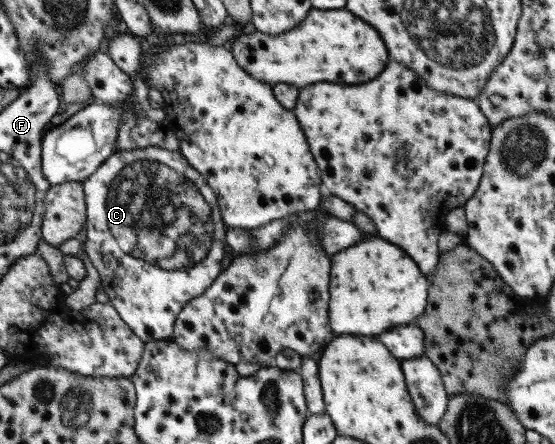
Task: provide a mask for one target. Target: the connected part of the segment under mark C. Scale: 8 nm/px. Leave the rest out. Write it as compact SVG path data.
M161 147L114 151L81 185L86 213L86 260L97 270L99 289L109 298L108 304L143 343L169 339L181 308L201 295L221 273L219 263L224 257L223 239L235 254L245 254L250 246L248 230L225 227L215 192L178 151Z

